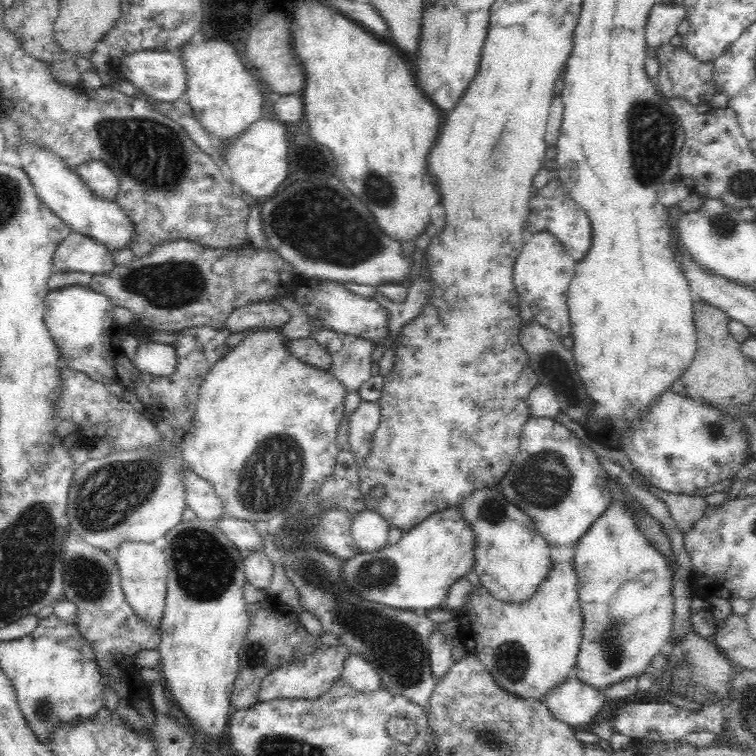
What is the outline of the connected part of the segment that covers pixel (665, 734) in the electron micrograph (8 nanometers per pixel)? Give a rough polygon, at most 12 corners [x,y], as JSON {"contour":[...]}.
{"contour":[[669,702],[630,703],[592,734],[635,741],[650,730],[668,745],[704,730],[720,734],[721,702],[700,714]]}

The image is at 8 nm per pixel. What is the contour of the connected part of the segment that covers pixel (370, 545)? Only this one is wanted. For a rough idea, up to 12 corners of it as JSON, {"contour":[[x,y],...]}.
{"contour":[[376,512],[352,518],[350,530],[360,553],[388,545],[390,525]]}

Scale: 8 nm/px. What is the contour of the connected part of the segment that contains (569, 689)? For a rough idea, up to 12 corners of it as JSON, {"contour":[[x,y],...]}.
{"contour":[[574,676],[541,698],[554,719],[592,722],[602,691]]}

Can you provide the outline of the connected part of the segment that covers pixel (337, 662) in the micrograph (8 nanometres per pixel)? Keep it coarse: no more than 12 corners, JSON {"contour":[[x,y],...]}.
{"contour":[[320,645],[262,679],[260,702],[318,698],[341,678],[346,646]]}

